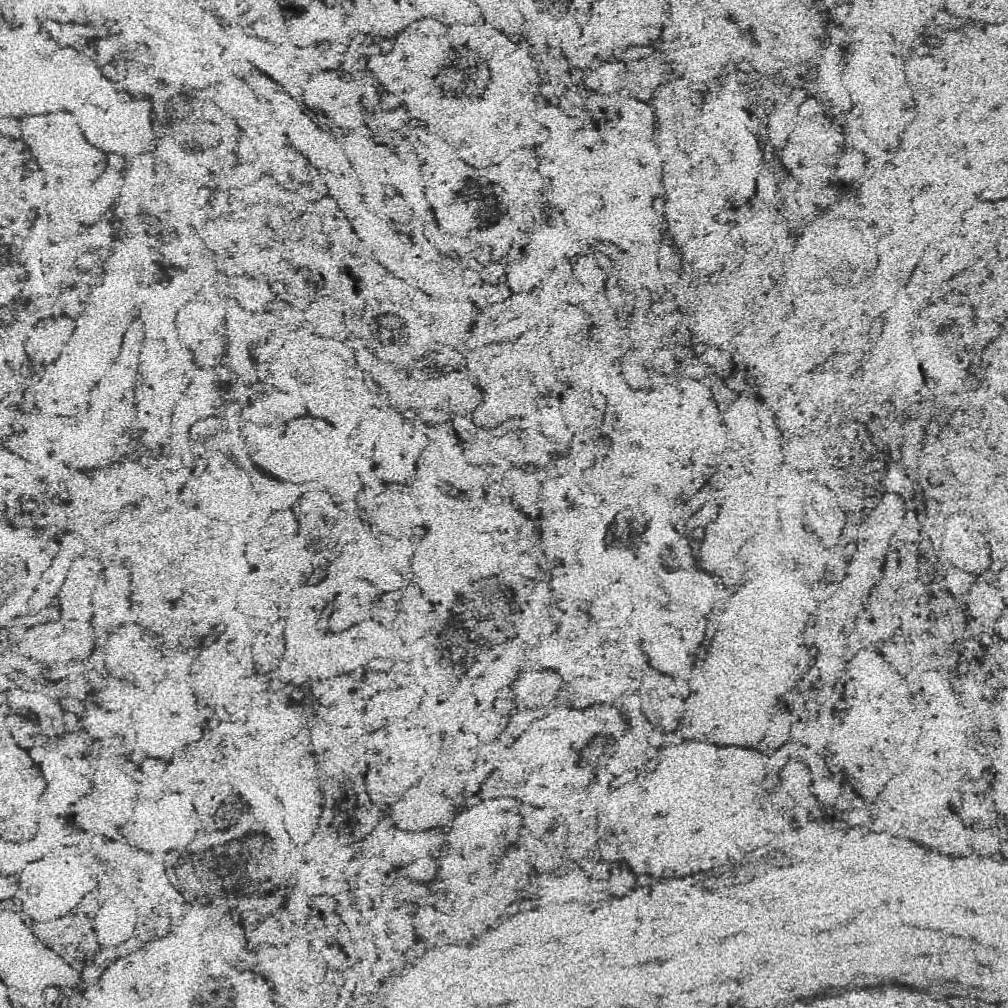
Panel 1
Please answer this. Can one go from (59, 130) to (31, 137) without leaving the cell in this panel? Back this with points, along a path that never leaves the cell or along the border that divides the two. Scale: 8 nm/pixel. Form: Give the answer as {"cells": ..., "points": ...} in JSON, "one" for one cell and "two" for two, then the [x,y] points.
{"cells":"one","points":[[43,138]]}

